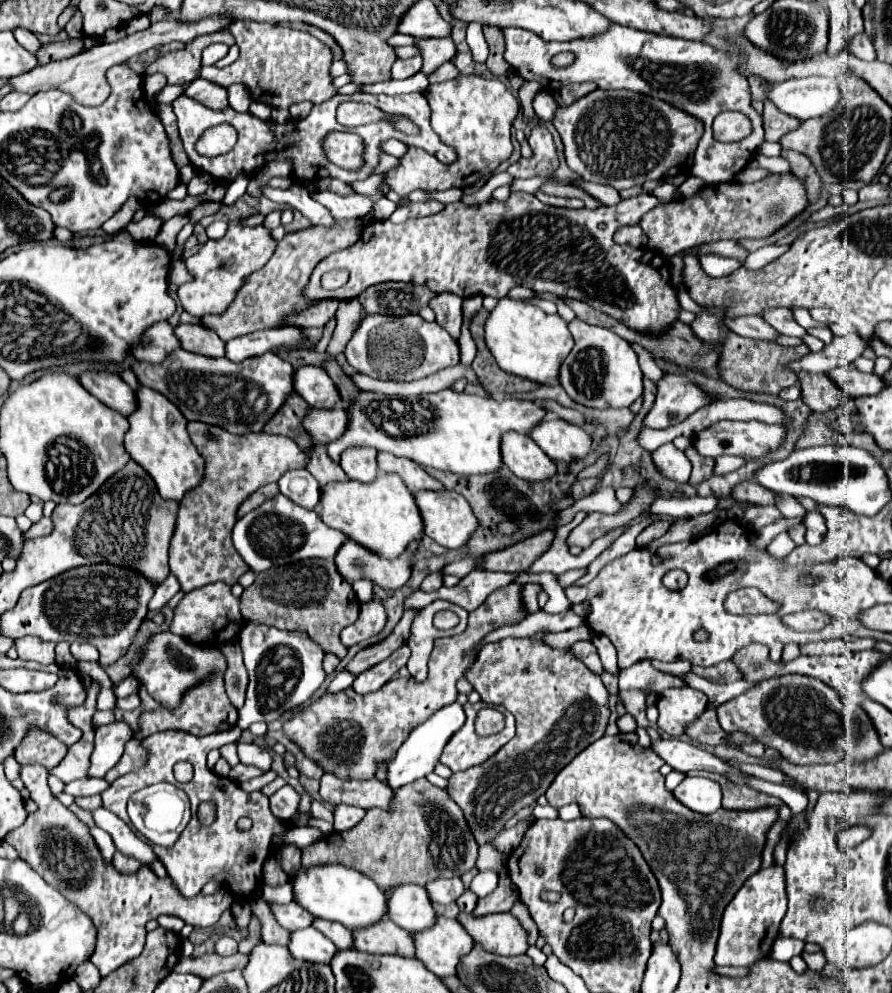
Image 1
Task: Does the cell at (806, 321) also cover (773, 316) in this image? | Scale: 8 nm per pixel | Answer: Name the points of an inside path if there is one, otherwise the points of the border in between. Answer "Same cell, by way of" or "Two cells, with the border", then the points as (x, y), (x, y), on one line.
Two cells, with the border (791, 308), (794, 314), (795, 322), (798, 322), (803, 328), (806, 328), (807, 330)

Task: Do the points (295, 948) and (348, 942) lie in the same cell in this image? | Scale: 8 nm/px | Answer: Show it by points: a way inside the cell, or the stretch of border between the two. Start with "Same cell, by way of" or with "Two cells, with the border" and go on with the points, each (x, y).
Two cells, with the border (313, 926), (316, 929), (318, 929), (320, 933), (323, 933), (328, 939), (330, 939), (330, 941), (334, 945), (336, 945), (336, 947), (339, 950)

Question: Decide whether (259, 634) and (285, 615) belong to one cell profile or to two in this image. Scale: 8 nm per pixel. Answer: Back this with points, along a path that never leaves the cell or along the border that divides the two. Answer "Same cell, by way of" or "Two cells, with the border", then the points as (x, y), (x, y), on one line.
Two cells, with the border (245, 622), (269, 625), (286, 631), (301, 631), (307, 633), (310, 636), (310, 639), (312, 639), (314, 643), (317, 643), (324, 650), (325, 654)

